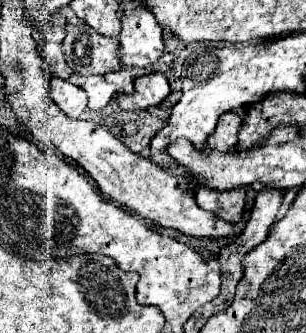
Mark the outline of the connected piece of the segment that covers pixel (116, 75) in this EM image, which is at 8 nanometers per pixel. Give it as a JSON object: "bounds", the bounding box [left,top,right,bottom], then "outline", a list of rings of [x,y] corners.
{"bounds":[104,66,134,88],"outline":[[[122,66],[120,72],[108,72],[104,78],[106,78],[108,82],[118,84],[120,88],[124,88],[124,86],[130,86],[130,84],[134,82],[134,70],[128,68],[128,66]]]}

